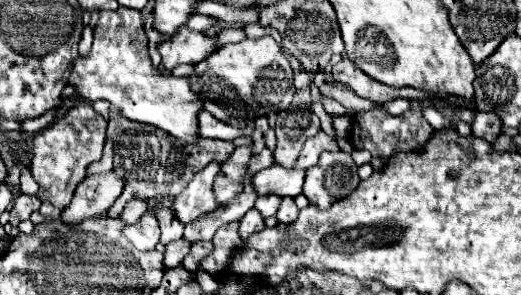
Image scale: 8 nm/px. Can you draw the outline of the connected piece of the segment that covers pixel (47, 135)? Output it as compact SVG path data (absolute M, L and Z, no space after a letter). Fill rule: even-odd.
M81 101L65 117L53 121L49 127L41 129L33 137L29 171L39 183L39 199L49 201L53 207L65 209L71 203L75 187L85 179L87 167L101 159L105 145L107 121L91 107L91 103Z

